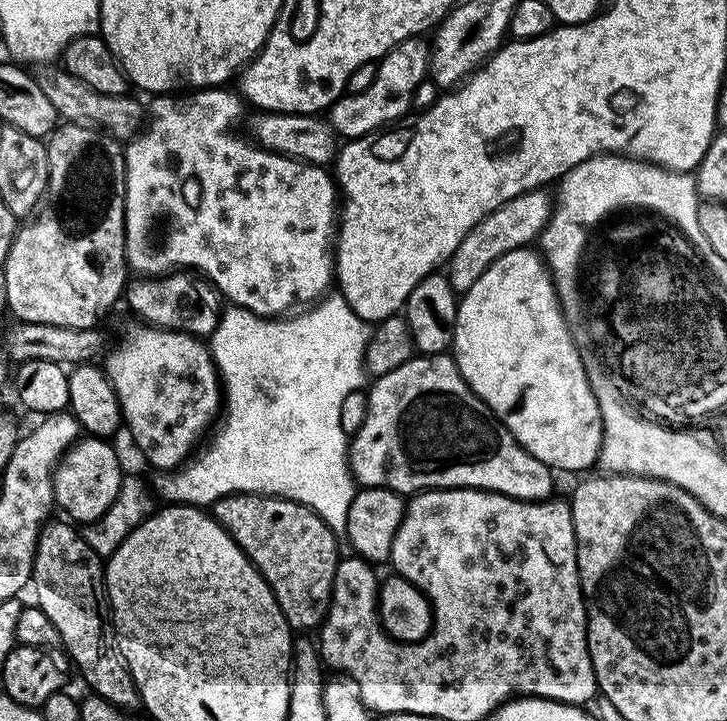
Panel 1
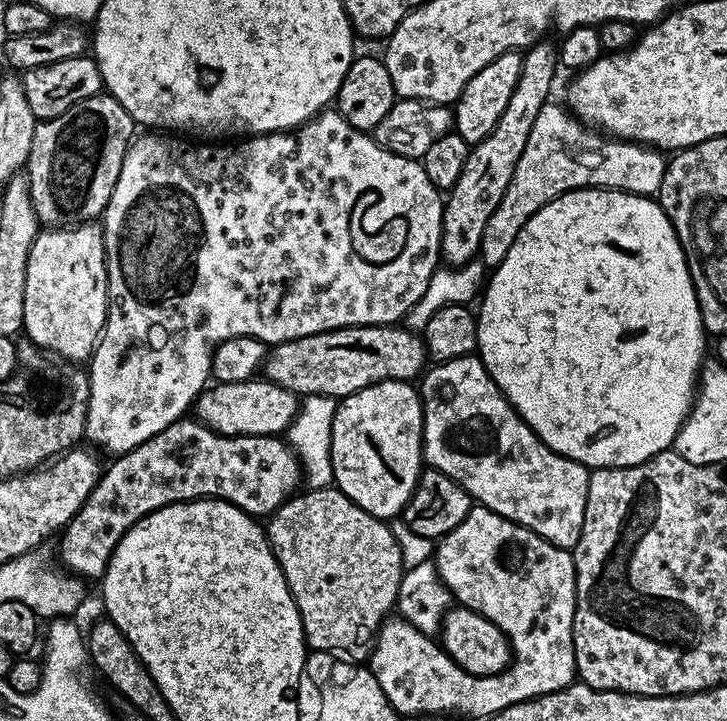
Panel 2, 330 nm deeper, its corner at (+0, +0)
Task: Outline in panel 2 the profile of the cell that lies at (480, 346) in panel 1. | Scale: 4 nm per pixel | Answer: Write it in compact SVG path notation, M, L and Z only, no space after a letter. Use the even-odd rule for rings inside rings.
M575 188L573 192L546 202L546 206L542 206L542 210L533 214L526 226L518 230L514 246L506 250L506 258L502 258L497 268L491 269L483 285L479 304L476 347L480 361L486 366L492 381L499 386L500 393L536 431L536 437L550 446L550 450L576 460L591 470L641 464L659 452L669 451L675 445L676 436L684 425L684 417L692 407L694 393L698 388L698 377L705 359L706 329L680 240L676 237L670 218L660 209L655 199L635 196L632 192L620 192L617 188Z

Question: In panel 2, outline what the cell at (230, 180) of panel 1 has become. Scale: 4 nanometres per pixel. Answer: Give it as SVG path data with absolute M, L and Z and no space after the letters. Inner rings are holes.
M317 112L298 128L286 132L252 134L235 142L189 142L172 134L144 135L148 136L137 135L128 145L114 194L102 217L104 254L108 257L108 320L100 331L100 341L92 351L91 361L86 368L90 398L84 427L87 443L97 444L92 446L101 453L123 454L134 450L154 438L154 434L166 430L166 426L175 420L181 419L187 413L184 411L187 408L189 411L201 392L209 387L212 352L226 342L226 338L253 336L265 346L273 346L336 328L395 325L403 321L418 298L426 294L426 286L441 259L440 235L444 217L441 189L435 188L430 178L426 178L421 161L402 158L378 146L369 133L350 126L340 112Z

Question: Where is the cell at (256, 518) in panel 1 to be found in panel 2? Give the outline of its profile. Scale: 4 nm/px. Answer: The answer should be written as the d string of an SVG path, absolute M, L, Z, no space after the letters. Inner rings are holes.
M335 486L293 494L272 513L266 524L268 545L272 547L274 558L300 611L304 639L309 649L353 662L369 659L376 631L396 608L399 583L406 569L400 544L388 527L385 521L362 510Z

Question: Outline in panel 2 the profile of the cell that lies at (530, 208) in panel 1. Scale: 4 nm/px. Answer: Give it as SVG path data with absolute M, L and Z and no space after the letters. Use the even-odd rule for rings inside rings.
M549 102L538 110L522 158L518 158L518 166L514 166L514 178L510 178L510 186L506 186L506 194L502 194L502 202L498 202L498 210L490 214L490 222L486 222L486 230L482 230L478 259L485 269L500 265L502 258L506 258L506 250L514 246L518 230L522 230L546 202L575 188L617 188L620 192L649 198L659 193L666 167L663 151L630 140L609 138L580 123L563 103L560 104Z

